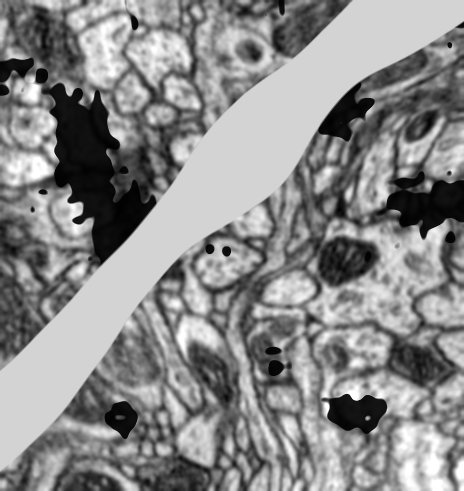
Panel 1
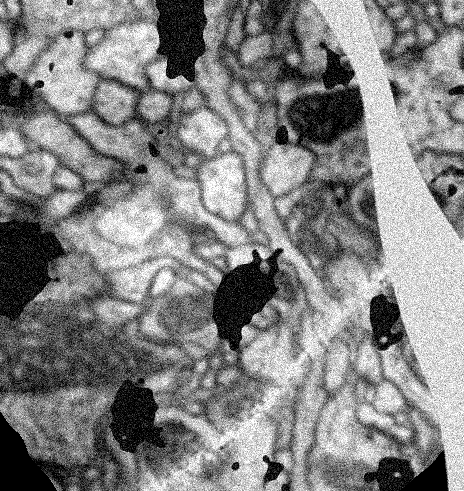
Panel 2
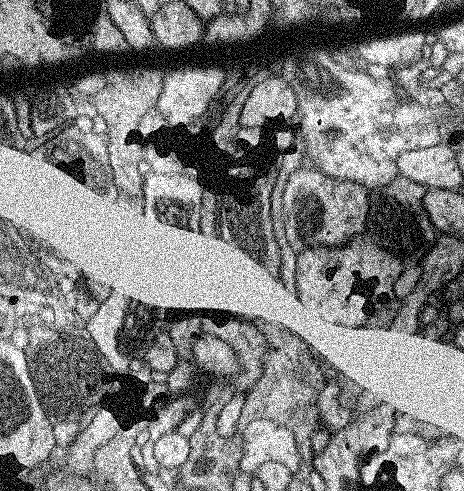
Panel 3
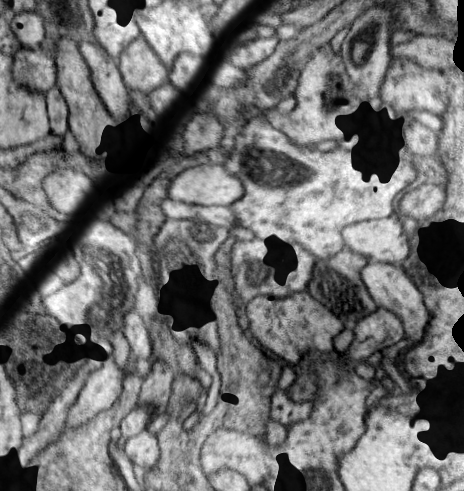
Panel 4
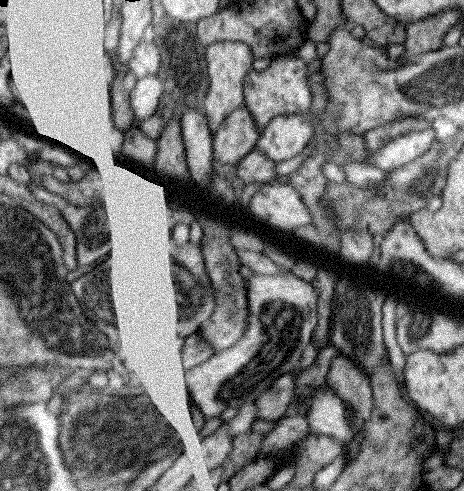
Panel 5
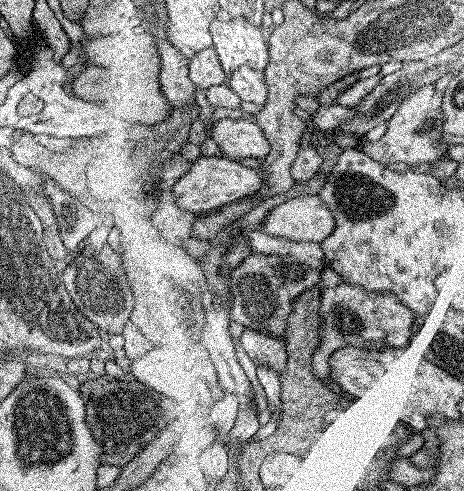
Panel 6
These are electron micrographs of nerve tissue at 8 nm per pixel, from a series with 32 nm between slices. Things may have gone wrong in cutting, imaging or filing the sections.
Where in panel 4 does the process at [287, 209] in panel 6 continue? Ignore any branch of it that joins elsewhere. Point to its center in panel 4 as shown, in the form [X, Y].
[208, 186]

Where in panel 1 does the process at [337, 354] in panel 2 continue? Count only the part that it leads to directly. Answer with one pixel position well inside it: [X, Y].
[232, 482]

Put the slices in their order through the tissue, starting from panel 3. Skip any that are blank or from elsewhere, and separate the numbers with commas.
3, 5, 4, 6, 1, 2

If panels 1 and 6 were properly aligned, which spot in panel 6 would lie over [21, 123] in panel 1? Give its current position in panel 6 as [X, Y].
[89, 82]

